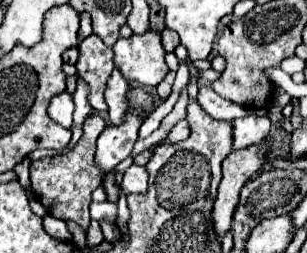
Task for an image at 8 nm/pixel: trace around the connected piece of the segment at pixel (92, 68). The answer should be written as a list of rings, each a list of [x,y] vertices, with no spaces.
[[[94,33],[88,35],[84,41],[80,41],[78,49],[80,49],[80,57],[78,57],[76,69],[78,69],[78,75],[84,77],[90,85],[88,101],[92,109],[108,111],[108,105],[104,101],[104,91],[106,91],[108,77],[114,71],[112,49],[106,47],[104,41]]]

